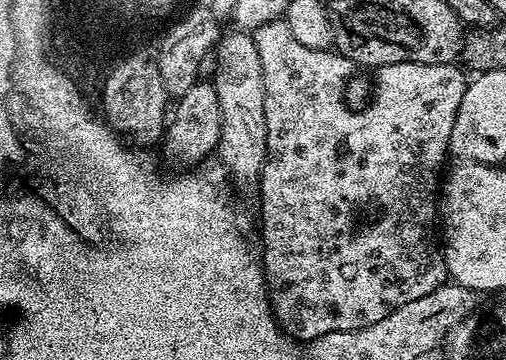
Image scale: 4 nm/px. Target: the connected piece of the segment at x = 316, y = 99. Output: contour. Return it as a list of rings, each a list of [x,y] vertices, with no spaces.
[[[282,18],[270,20],[259,28],[255,28],[252,35],[255,44],[258,46],[262,77],[264,78],[264,122],[266,123],[266,160],[263,162],[260,177],[260,187],[262,186],[262,244],[260,240],[260,259],[262,261],[262,270],[266,274],[266,287],[270,293],[270,306],[274,309],[274,319],[278,321],[278,327],[287,336],[298,342],[301,342],[301,340],[309,342],[320,338],[320,334],[332,334],[336,330],[360,330],[364,326],[372,326],[372,322],[380,322],[380,318],[388,318],[388,314],[392,314],[400,306],[404,306],[408,302],[416,302],[416,298],[424,298],[424,294],[432,294],[432,290],[436,290],[441,284],[447,283],[446,258],[443,249],[440,247],[439,237],[438,240],[434,237],[434,219],[437,221],[440,216],[440,204],[436,197],[440,192],[440,177],[443,175],[444,165],[447,163],[450,151],[452,122],[456,122],[456,110],[460,110],[460,98],[464,98],[468,76],[465,76],[458,69],[458,66],[454,64],[417,64],[416,62],[385,64],[380,70],[382,81],[379,82],[378,88],[376,84],[376,87],[373,89],[372,99],[365,106],[355,110],[344,99],[347,83],[356,72],[356,65],[347,56],[341,55],[334,50],[312,50],[312,46],[304,46],[303,43],[296,42],[292,30],[287,26],[285,19]]]

